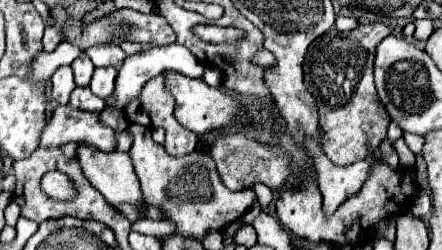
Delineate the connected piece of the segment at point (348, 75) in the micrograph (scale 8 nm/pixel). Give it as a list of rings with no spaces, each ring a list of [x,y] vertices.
[[[360,23],[352,31],[330,29],[318,37],[306,53],[304,83],[318,103],[320,127],[326,133],[322,149],[336,165],[366,159],[366,155],[376,151],[386,139],[390,117],[376,95],[372,69],[376,45],[388,35],[392,35],[392,29],[384,23]]]

